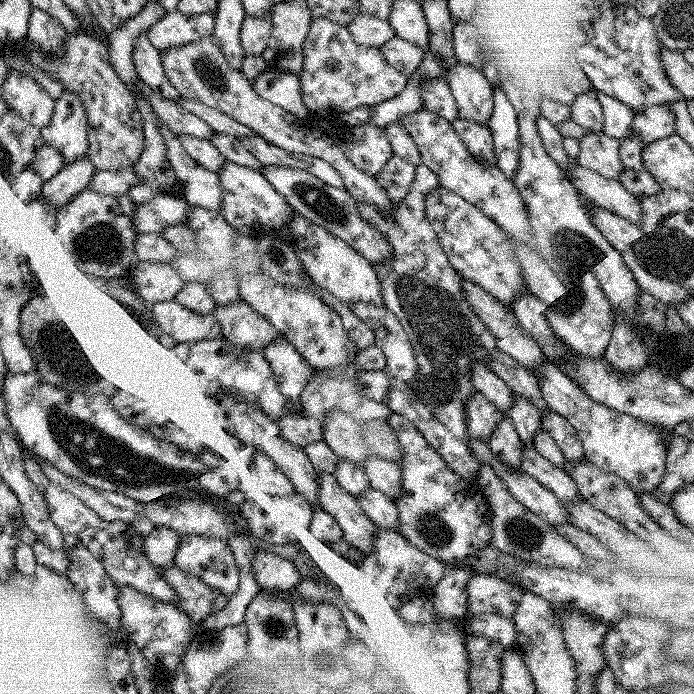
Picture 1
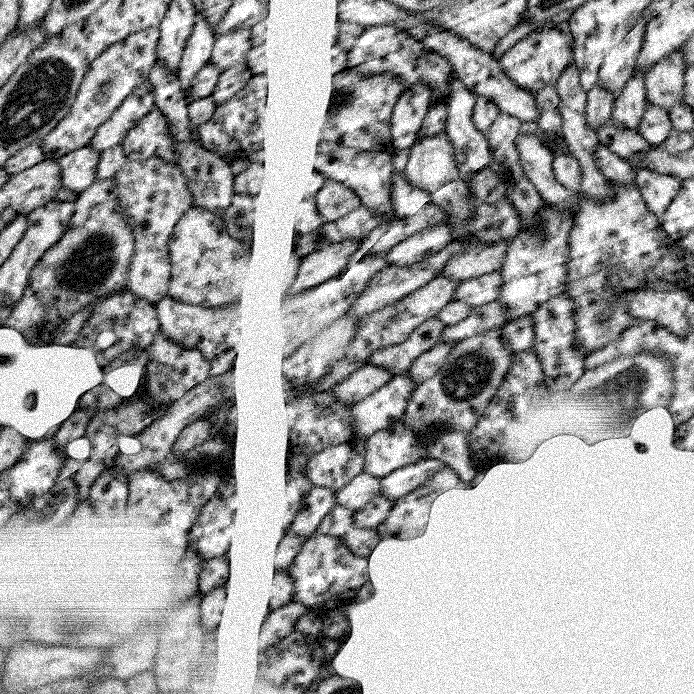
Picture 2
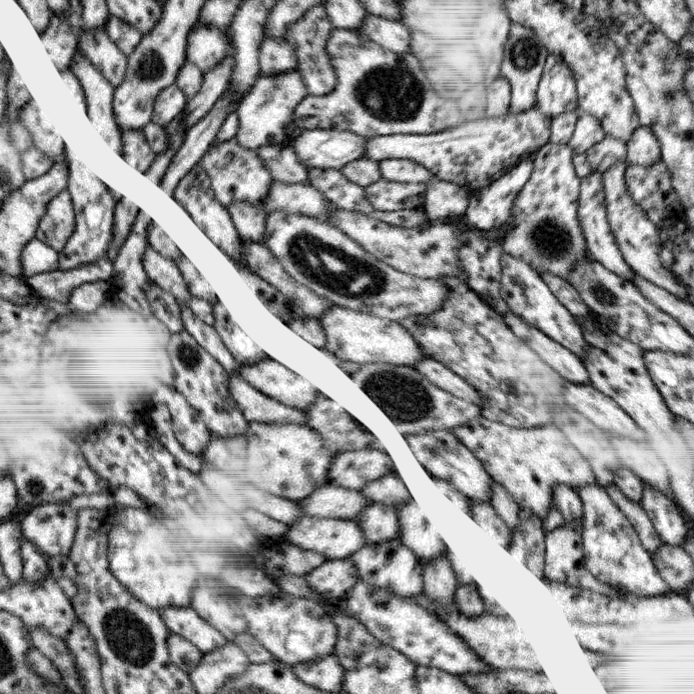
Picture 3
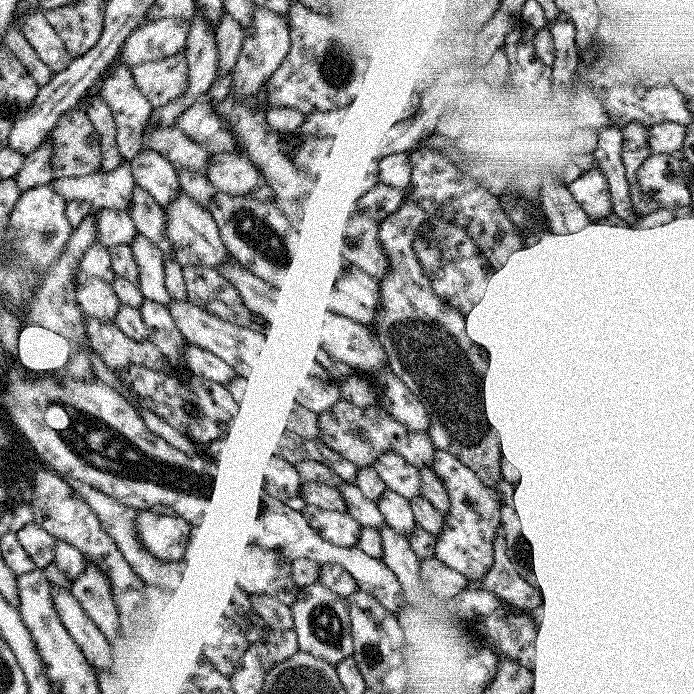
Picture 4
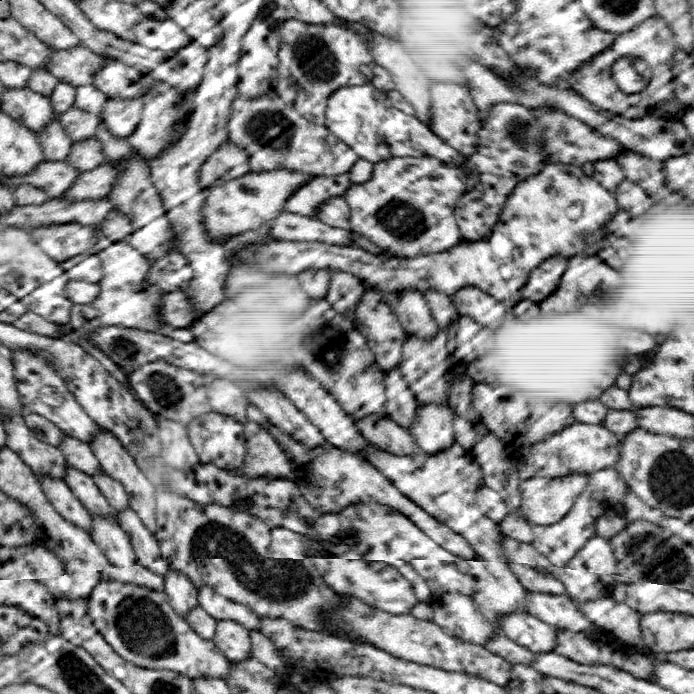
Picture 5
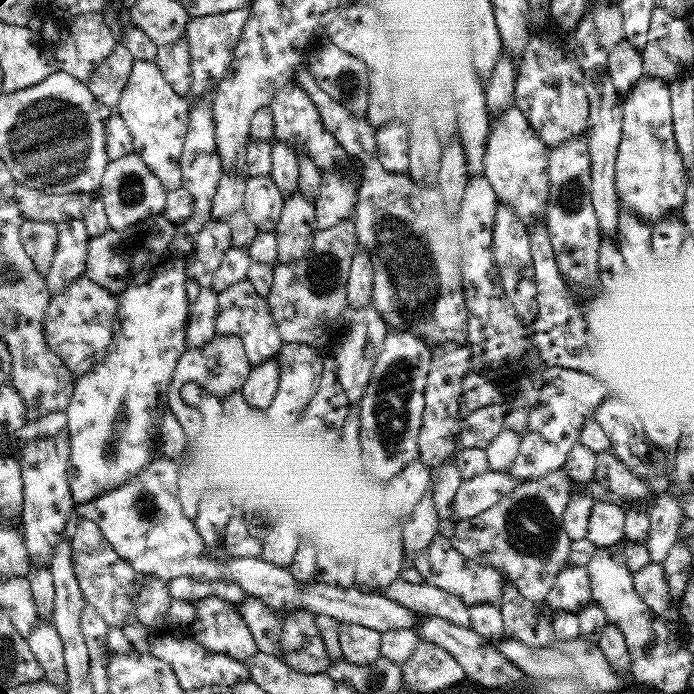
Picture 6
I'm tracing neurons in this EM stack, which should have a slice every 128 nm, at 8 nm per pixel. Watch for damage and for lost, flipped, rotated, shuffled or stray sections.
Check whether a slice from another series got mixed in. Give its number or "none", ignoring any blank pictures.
none

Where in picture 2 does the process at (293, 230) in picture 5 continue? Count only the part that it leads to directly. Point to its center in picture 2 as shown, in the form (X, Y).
(535, 271)

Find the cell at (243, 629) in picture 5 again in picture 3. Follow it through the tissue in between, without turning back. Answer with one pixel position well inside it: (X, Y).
(585, 135)

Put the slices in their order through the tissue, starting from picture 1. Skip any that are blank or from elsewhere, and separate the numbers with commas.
1, 4, 6, 3, 2, 5

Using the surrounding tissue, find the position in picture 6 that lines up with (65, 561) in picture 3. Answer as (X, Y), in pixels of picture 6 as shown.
(4, 368)

